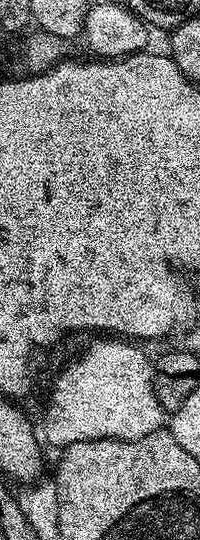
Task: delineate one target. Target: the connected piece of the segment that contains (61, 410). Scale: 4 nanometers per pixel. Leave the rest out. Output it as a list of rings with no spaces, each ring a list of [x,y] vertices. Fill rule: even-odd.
[[[103,340],[107,341],[97,342],[80,361],[65,366],[51,389],[47,410],[43,413],[41,437],[48,446],[56,445],[56,450],[106,437],[132,441],[164,428],[165,411],[153,391],[152,358],[147,358],[139,350],[142,348],[130,340]]]

